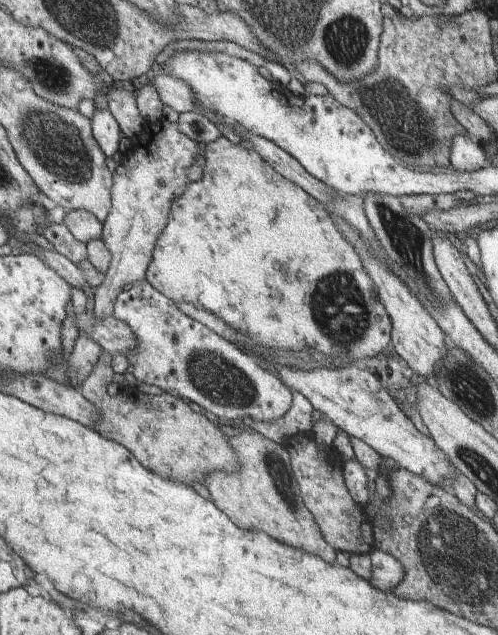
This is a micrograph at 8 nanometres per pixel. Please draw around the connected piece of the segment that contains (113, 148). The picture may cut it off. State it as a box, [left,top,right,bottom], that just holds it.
[90,108,121,157]

